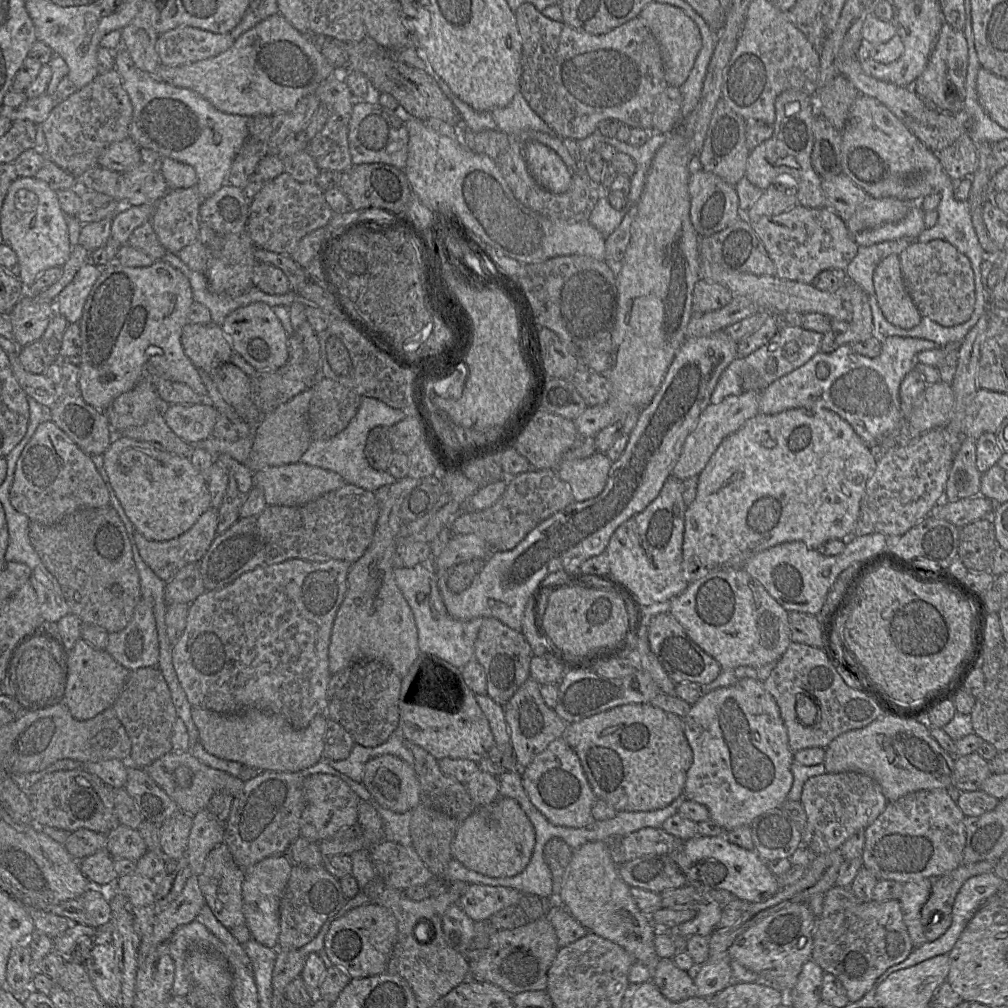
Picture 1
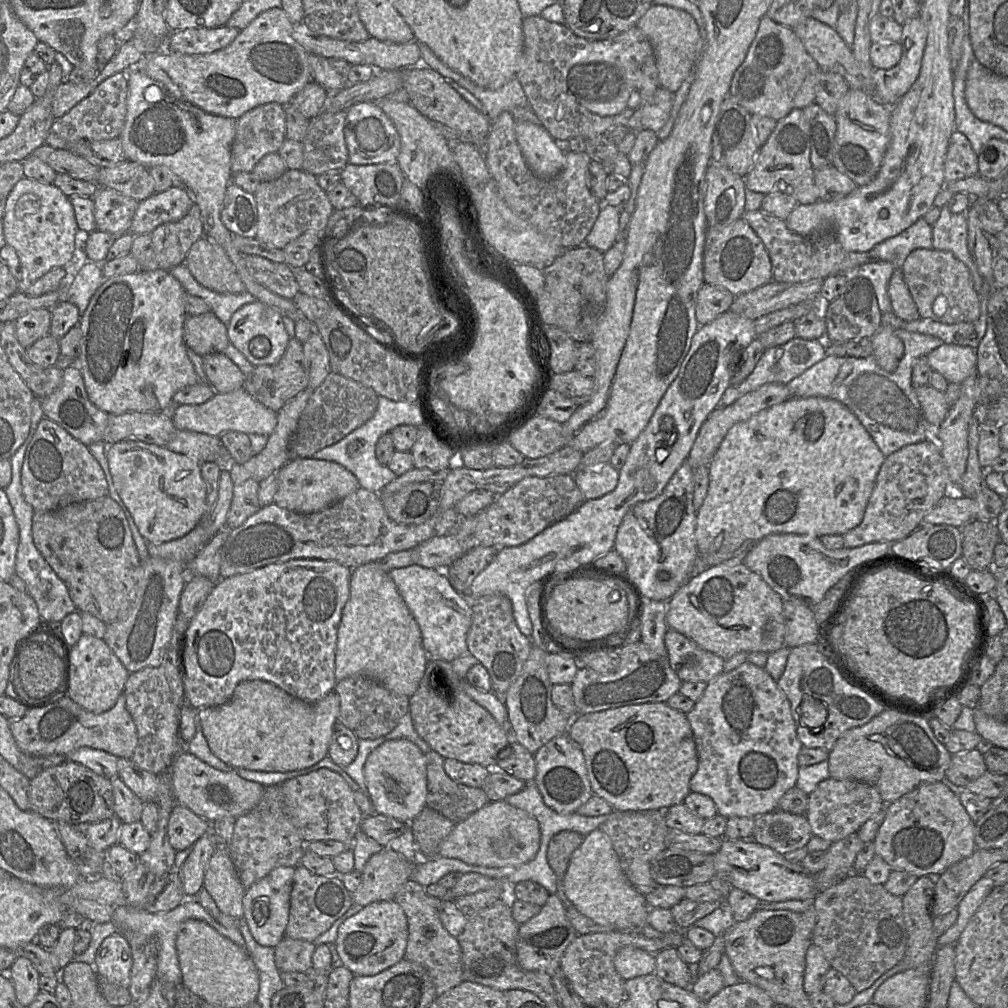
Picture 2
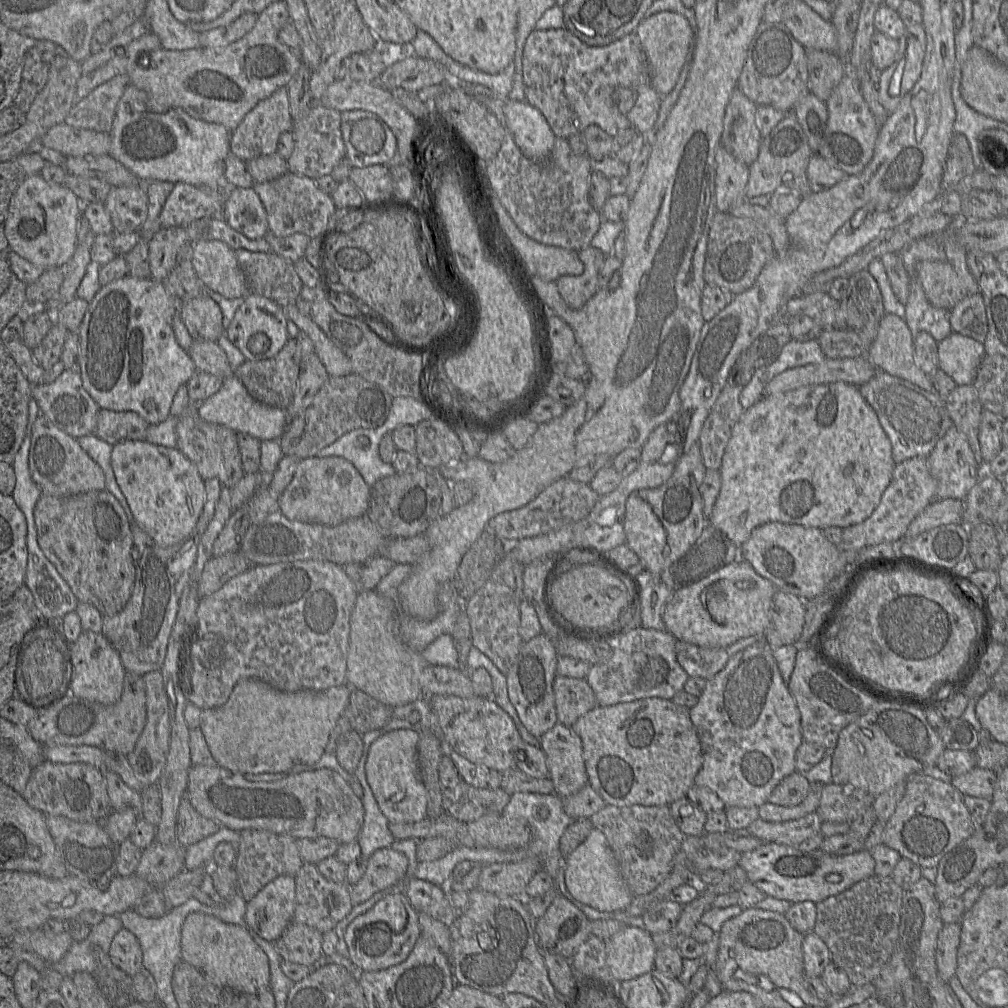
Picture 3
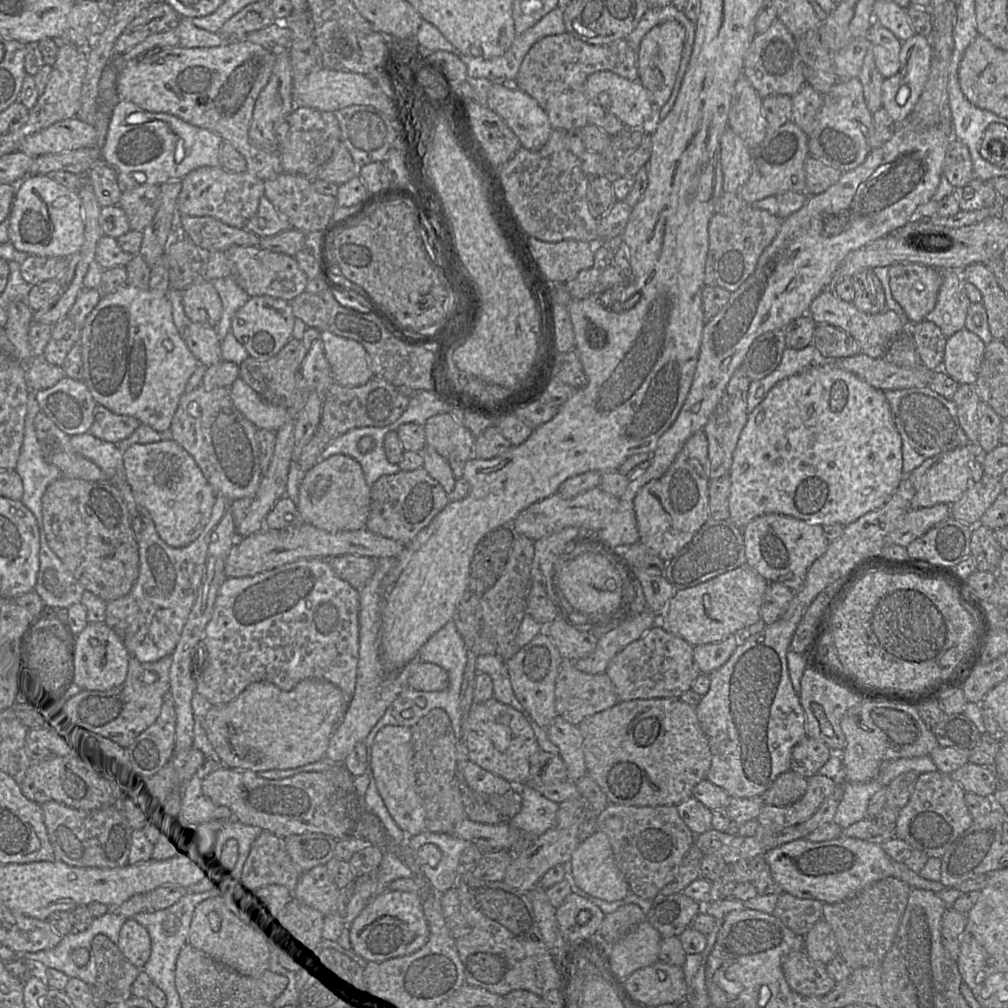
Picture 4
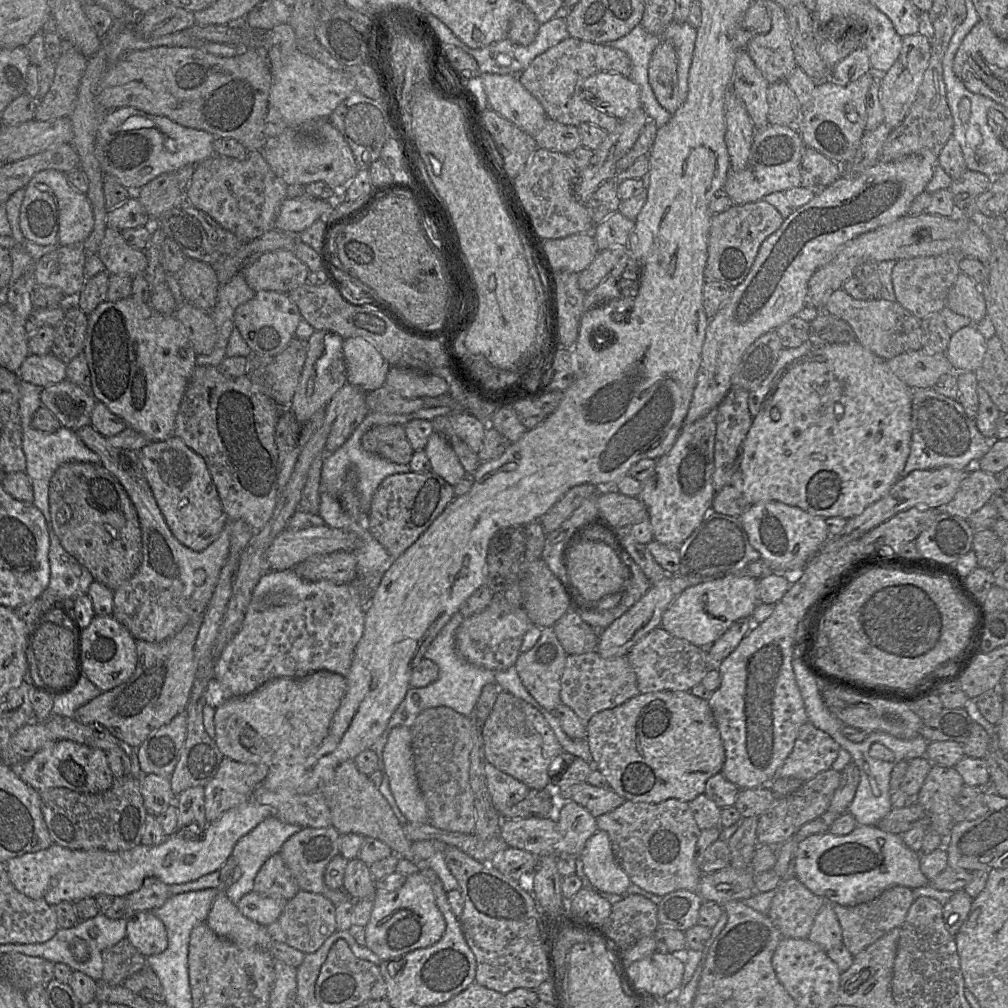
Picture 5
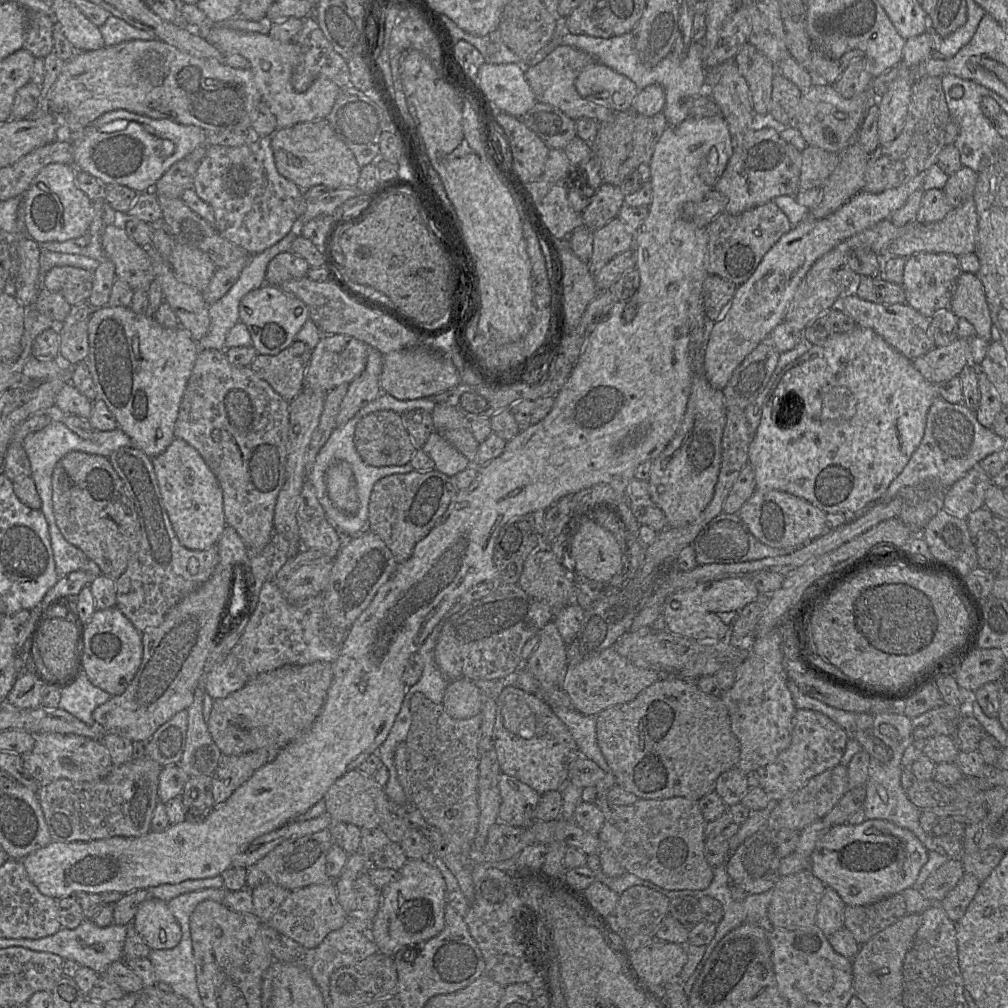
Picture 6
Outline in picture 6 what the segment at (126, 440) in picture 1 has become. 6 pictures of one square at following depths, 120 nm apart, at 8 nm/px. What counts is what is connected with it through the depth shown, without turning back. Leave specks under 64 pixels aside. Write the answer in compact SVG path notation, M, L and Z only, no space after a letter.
M176 438L161 454L152 458L164 507L180 543L189 550L215 546L225 527L222 489L199 452Z

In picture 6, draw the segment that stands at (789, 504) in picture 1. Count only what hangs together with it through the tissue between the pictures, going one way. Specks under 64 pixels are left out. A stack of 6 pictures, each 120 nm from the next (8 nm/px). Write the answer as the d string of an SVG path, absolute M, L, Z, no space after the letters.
M856 326L850 332L832 334L823 343L812 345L805 354L785 366L779 375L774 373L771 378L771 388L763 404L760 423L748 450L748 463L755 472L756 489L787 492L807 500L826 514L857 516L879 501L891 482L902 472L923 438L926 416L937 396L937 385L924 378L911 359L891 347L872 329Z

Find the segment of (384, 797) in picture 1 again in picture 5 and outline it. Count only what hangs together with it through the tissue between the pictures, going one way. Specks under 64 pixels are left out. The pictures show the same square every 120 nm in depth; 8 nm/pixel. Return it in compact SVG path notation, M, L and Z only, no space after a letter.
M410 729L391 730L383 750L384 774L406 822L426 823L427 808L415 774Z

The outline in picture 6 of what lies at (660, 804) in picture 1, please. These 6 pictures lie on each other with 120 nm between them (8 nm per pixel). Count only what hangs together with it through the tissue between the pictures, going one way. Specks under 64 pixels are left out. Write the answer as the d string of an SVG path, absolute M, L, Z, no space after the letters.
M661 677L633 700L601 711L597 715L596 734L615 783L639 799L685 797L698 800L713 791L718 775L737 766L740 757L739 744L721 697L705 694L696 685L696 680L681 677Z

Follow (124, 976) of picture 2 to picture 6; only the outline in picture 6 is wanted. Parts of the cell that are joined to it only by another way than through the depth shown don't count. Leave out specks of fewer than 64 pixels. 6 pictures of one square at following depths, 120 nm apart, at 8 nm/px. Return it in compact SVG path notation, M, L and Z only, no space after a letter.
M150 897L138 908L132 924L151 950L172 949L182 936L181 927L167 902Z

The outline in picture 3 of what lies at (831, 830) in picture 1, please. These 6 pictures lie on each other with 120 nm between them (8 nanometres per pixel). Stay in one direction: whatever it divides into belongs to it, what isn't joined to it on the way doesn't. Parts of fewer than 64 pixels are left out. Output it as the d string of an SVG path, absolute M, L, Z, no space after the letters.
M833 782L822 789L816 810L823 822L851 823L865 809L873 805L875 797L851 784Z

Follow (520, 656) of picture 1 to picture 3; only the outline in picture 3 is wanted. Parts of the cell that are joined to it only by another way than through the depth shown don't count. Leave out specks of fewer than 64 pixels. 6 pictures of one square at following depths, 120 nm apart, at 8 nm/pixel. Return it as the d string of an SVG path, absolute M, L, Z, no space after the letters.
M504 556L484 586L466 602L473 646L485 654L505 676L508 675L524 643L519 633L520 606L525 599L524 569L525 566L515 558Z

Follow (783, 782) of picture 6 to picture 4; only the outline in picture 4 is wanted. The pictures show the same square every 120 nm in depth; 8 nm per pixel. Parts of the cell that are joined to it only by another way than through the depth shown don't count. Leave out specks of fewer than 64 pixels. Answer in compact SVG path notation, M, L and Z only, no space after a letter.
M806 736L792 750L790 770L809 779L818 774L831 754L832 750L824 742Z

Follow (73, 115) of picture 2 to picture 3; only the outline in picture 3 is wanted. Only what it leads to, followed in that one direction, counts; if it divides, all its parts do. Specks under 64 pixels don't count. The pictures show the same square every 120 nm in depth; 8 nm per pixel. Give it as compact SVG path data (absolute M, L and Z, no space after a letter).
M120 74L101 84L78 101L64 123L75 128L110 133L119 101L130 84L128 74Z

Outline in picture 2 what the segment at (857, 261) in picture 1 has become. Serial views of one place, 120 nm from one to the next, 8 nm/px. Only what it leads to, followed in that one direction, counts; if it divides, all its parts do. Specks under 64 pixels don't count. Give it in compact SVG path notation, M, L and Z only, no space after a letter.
M878 260L864 263L847 275L867 278L875 290L880 311L890 313L892 306L888 295L888 285L894 270L891 262Z

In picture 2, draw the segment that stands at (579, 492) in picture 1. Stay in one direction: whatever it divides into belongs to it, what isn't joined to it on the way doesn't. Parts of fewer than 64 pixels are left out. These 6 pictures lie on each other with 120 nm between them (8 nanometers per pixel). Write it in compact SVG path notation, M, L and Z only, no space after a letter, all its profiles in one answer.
M607 462L578 469L573 475L584 499L592 500L598 499L616 488L619 470Z

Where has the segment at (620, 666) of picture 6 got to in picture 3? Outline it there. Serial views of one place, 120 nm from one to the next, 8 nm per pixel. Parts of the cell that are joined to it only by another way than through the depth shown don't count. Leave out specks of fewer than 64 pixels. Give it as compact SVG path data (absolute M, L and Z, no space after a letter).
M556 676L553 685L558 722L572 727L579 718L598 707L586 679Z

